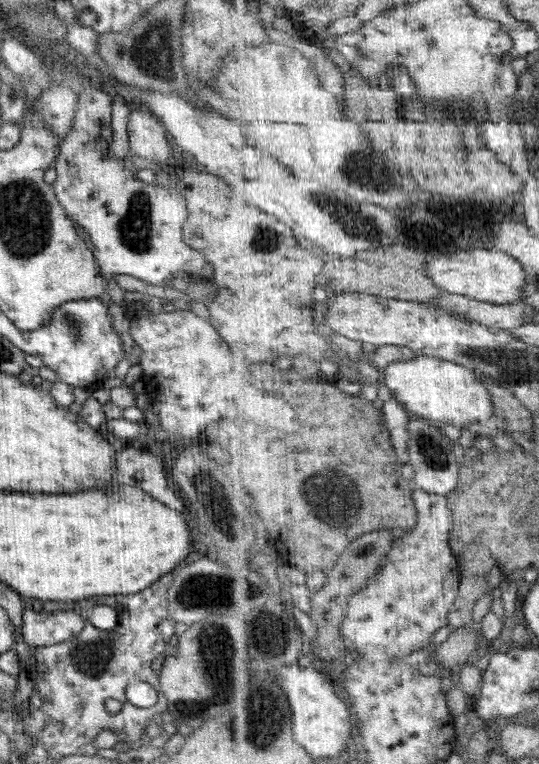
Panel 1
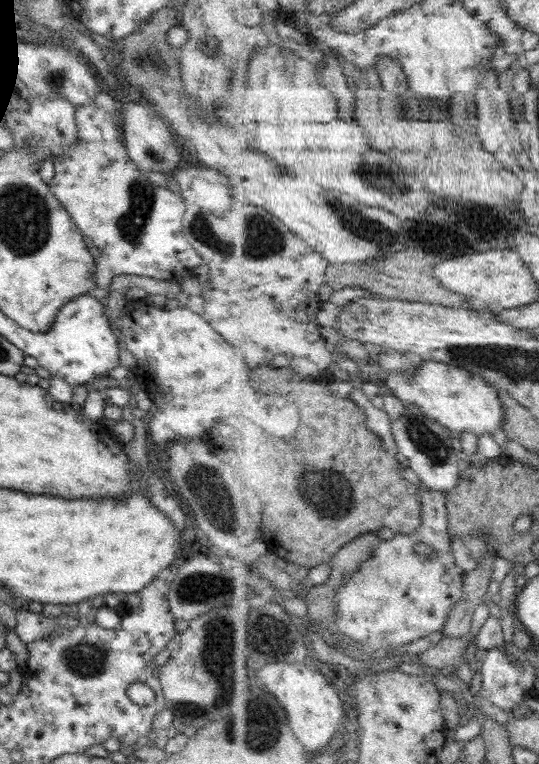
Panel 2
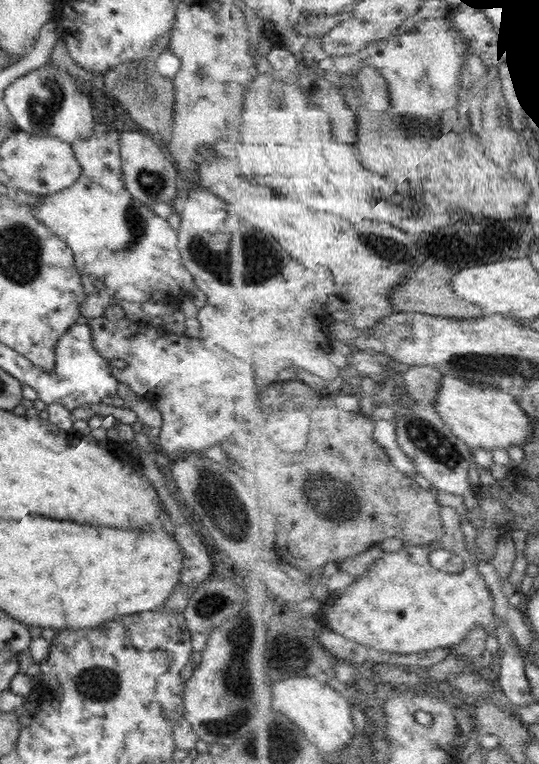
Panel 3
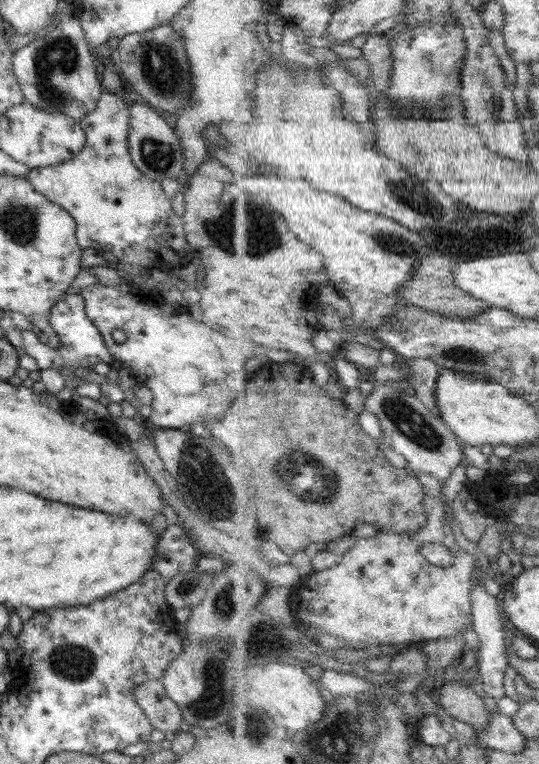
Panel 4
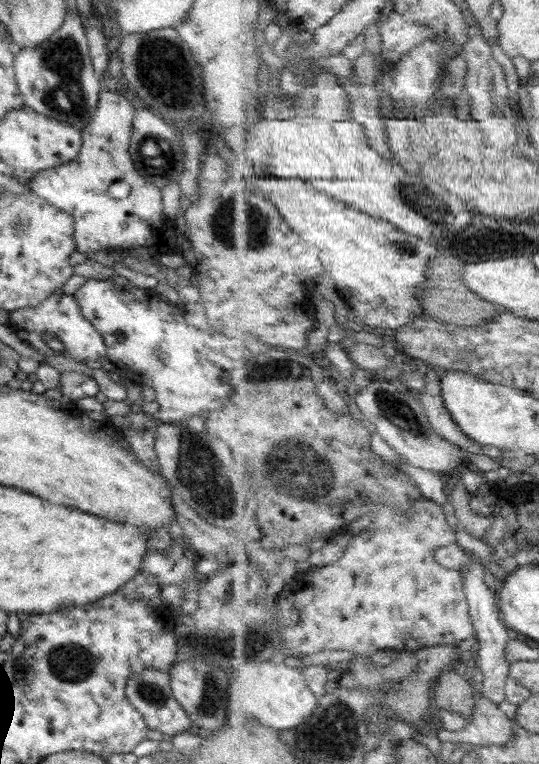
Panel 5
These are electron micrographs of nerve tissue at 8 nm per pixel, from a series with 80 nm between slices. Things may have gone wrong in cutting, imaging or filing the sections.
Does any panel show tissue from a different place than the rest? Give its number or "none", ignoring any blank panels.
none

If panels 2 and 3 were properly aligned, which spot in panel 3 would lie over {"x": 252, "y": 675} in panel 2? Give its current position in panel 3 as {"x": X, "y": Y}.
{"x": 273, "y": 691}

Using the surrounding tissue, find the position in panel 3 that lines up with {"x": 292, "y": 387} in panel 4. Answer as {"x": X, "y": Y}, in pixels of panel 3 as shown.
{"x": 302, "y": 402}

